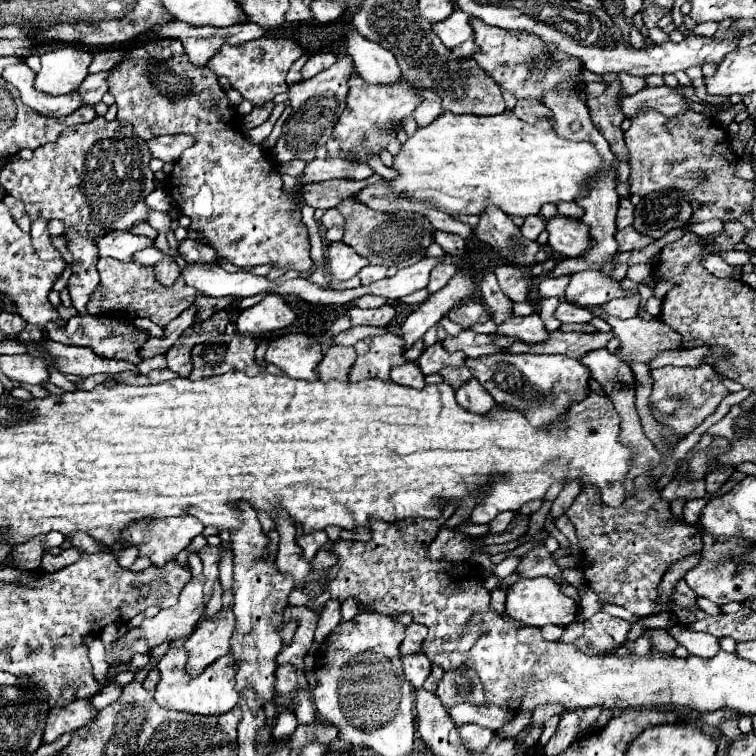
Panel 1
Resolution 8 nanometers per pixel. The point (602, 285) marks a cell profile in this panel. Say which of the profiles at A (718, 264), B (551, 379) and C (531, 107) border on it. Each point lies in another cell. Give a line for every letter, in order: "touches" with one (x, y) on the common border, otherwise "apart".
A: apart
B: apart
C: apart

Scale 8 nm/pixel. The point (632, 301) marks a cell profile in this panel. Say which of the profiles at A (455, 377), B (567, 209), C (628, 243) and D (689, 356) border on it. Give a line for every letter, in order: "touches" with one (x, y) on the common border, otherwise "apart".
A: apart
B: apart
C: apart
D: apart

